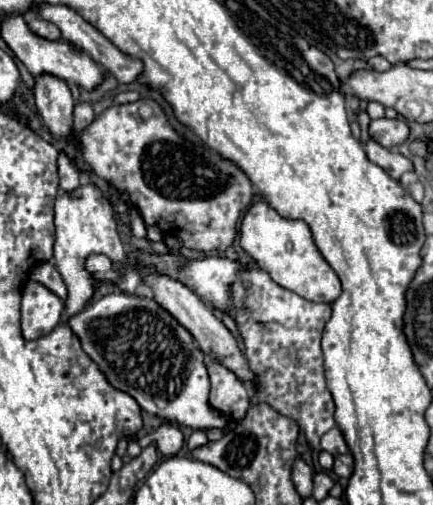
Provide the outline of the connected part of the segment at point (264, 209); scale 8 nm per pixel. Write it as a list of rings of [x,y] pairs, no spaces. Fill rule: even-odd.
[[[266,201],[252,203],[240,225],[240,247],[264,269],[280,287],[314,303],[332,303],[340,293],[340,279],[314,245],[310,227],[304,221],[280,217]]]

